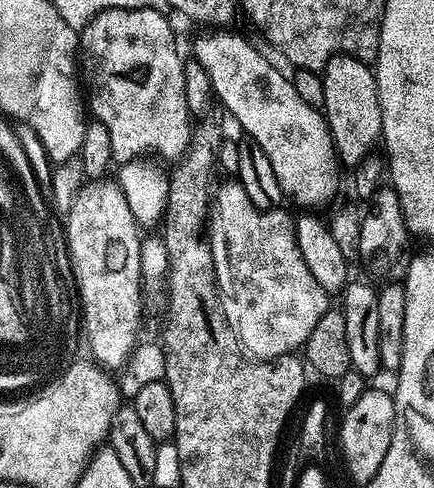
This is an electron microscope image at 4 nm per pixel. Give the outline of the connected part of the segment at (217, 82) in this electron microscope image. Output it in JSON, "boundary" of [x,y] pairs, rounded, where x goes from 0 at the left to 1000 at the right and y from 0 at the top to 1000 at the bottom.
{"boundary":[[[498,59],[491,61],[498,64],[491,68],[491,72],[456,74],[442,88],[440,111],[465,133],[465,141],[475,141],[475,150],[488,168],[488,184],[498,191],[505,217],[509,221],[516,217],[518,223],[525,225],[539,242],[544,242],[546,256],[553,258],[567,275],[571,275],[565,279],[569,279],[578,291],[594,295],[594,299],[599,299],[604,305],[604,314],[613,314],[613,324],[618,324],[622,330],[622,340],[627,340],[631,346],[631,363],[641,363],[641,379],[654,391],[657,402],[661,402],[666,410],[673,406],[677,414],[694,416],[694,420],[700,422],[694,426],[728,428],[728,422],[733,422],[735,416],[751,414],[753,408],[772,395],[774,381],[779,381],[783,375],[783,350],[788,352],[786,336],[774,324],[774,307],[765,297],[765,283],[756,273],[756,250],[747,246],[744,234],[740,234],[730,221],[705,215],[705,207],[696,207],[696,199],[687,199],[687,191],[677,182],[671,160],[666,160],[661,152],[654,156],[652,150],[645,148],[643,141],[636,139],[634,133],[627,131],[624,125],[618,123],[615,117],[608,115],[606,109],[599,107],[597,100],[569,80],[567,74],[541,72],[539,66],[525,61],[535,59]]]}

